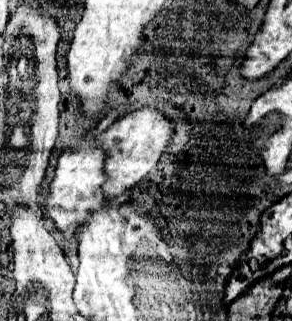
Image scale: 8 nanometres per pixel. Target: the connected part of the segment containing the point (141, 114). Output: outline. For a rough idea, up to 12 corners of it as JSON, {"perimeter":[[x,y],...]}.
{"perimeter":[[141,107],[101,135],[109,199],[155,169],[175,121]]}

